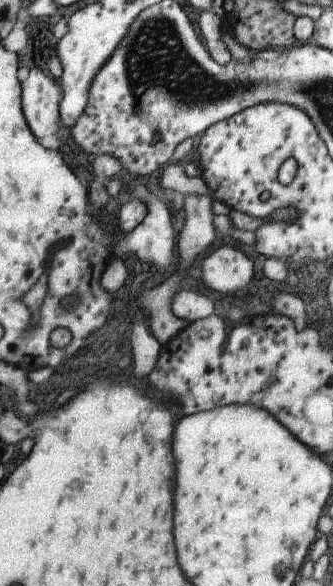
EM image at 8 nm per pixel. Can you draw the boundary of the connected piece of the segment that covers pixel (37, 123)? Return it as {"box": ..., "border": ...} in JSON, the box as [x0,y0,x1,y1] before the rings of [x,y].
{"box":[23,68,63,138],"border":[[[33,68],[23,86],[23,112],[37,138],[58,132],[63,90],[40,68]]]}

